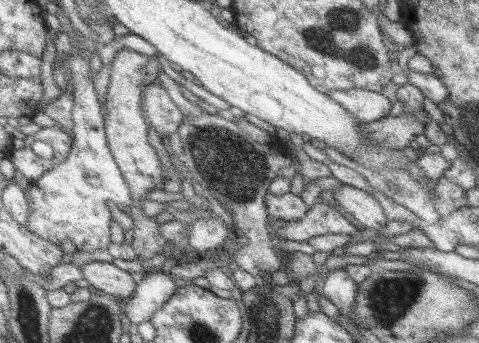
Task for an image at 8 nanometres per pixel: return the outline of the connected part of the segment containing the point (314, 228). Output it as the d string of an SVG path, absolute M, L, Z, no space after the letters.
M319 197L310 210L294 223L288 223L284 228L275 231L274 235L285 238L287 241L303 243L310 237L318 235L353 235L355 227L344 219L335 209L321 203Z

